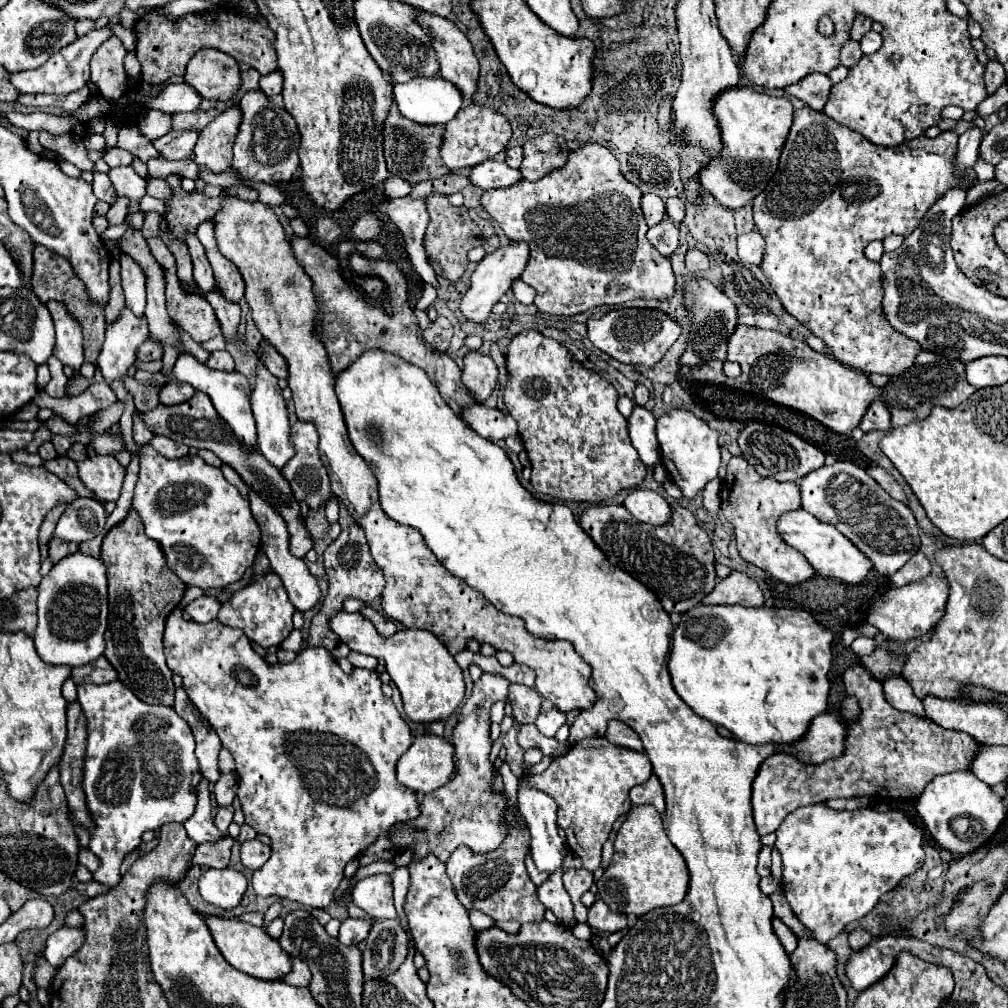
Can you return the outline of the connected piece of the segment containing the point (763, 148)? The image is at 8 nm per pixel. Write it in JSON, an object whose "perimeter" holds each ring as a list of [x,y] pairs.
{"perimeter":[[[732,88],[716,98],[714,114],[722,130],[724,152],[718,160],[710,162],[704,172],[700,172],[700,182],[702,188],[712,192],[720,204],[740,208],[754,200],[776,172],[786,136],[792,126],[794,106],[782,96],[760,94],[752,88]]]}

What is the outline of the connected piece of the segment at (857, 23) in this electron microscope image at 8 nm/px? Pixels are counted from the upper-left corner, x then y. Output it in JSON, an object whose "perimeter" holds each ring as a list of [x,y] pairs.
{"perimeter":[[[862,14],[856,16],[856,20],[852,24],[852,40],[860,40],[870,30],[870,26],[872,26],[872,18],[862,16]]]}

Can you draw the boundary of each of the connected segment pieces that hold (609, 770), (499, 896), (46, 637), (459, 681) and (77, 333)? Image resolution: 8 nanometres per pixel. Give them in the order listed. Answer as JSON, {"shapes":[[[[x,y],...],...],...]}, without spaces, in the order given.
{"shapes":[[[[592,736],[592,738],[586,738],[578,744],[572,744],[568,754],[556,758],[542,774],[530,776],[530,786],[546,792],[548,796],[552,796],[556,800],[558,824],[566,830],[568,848],[582,858],[582,864],[586,870],[594,872],[602,862],[602,844],[608,840],[608,834],[612,830],[614,820],[632,808],[632,802],[628,796],[630,788],[646,782],[650,776],[652,776],[652,766],[650,766],[650,760],[646,754],[624,748],[624,746],[610,744],[604,736]]],[[[508,806],[508,812],[504,812],[504,820],[510,822],[510,836],[500,844],[500,848],[476,856],[470,848],[456,848],[452,856],[446,862],[446,872],[454,884],[458,900],[468,910],[480,910],[488,916],[492,916],[496,922],[506,920],[518,920],[518,922],[540,922],[544,920],[546,906],[538,900],[536,884],[530,880],[526,870],[526,856],[530,852],[530,836],[528,828],[522,826],[516,820],[516,814]]],[[[76,552],[54,564],[38,586],[38,628],[34,632],[34,644],[44,662],[84,666],[102,656],[108,624],[106,594],[106,564],[100,558]]],[[[338,612],[336,616],[332,616],[328,624],[332,632],[340,638],[340,642],[346,644],[350,650],[384,658],[386,670],[402,694],[406,716],[412,722],[430,724],[436,720],[446,720],[462,702],[466,690],[462,670],[454,662],[450,652],[444,648],[444,644],[436,636],[432,636],[432,632],[404,628],[390,638],[382,638],[372,626],[372,622],[368,622],[358,612],[356,614]]],[[[52,302],[52,304],[46,304],[46,306],[48,306],[48,310],[54,318],[54,330],[56,330],[54,356],[64,366],[72,366],[78,372],[82,362],[84,362],[80,324],[66,312],[66,308],[62,304]]]]}

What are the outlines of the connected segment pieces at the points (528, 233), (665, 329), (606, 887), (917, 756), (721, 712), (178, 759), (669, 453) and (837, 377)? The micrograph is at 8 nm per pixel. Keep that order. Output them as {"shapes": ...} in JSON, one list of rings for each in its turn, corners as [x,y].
{"shapes":[[[[586,144],[574,152],[570,152],[568,156],[568,164],[556,172],[550,172],[546,174],[542,180],[538,182],[528,182],[528,180],[522,180],[518,182],[516,186],[510,186],[510,188],[502,188],[502,190],[486,190],[484,196],[482,196],[482,206],[486,208],[486,212],[500,224],[500,228],[504,230],[504,234],[510,238],[510,240],[526,240],[528,246],[530,246],[530,260],[528,260],[528,266],[522,274],[522,280],[526,284],[530,284],[538,294],[536,294],[536,300],[534,304],[538,306],[540,312],[546,312],[546,314],[554,314],[554,316],[574,316],[574,314],[580,314],[588,308],[596,308],[596,306],[606,306],[606,304],[624,304],[628,300],[634,300],[634,298],[644,298],[644,300],[670,300],[674,296],[674,272],[672,272],[672,266],[670,266],[670,260],[664,258],[646,238],[646,232],[648,232],[648,224],[642,216],[642,208],[640,208],[640,198],[642,198],[642,192],[640,188],[636,188],[634,184],[630,184],[618,170],[618,160],[612,156],[612,152],[600,144]]],[[[636,308],[610,310],[600,316],[592,314],[586,322],[586,330],[588,340],[602,352],[610,354],[614,360],[646,368],[652,368],[656,362],[660,362],[666,350],[678,340],[682,332],[682,328],[670,316],[656,310],[636,310]]],[[[644,804],[628,812],[626,822],[616,834],[614,856],[602,878],[596,882],[598,898],[612,910],[622,914],[642,916],[652,908],[664,908],[682,902],[688,888],[688,868],[682,854],[668,840],[664,824],[656,808]]],[[[850,666],[842,678],[846,694],[856,696],[862,706],[862,718],[848,724],[844,754],[818,766],[806,766],[798,758],[788,758],[786,754],[772,754],[766,758],[752,784],[754,822],[760,836],[776,832],[782,820],[800,806],[852,796],[912,800],[924,792],[934,776],[970,768],[980,746],[974,738],[964,732],[944,730],[928,718],[892,708],[882,694],[882,684],[874,680],[864,666]]],[[[698,604],[696,608],[688,610],[682,614],[680,624],[674,630],[672,636],[672,652],[670,652],[670,660],[668,660],[668,670],[672,676],[672,684],[674,690],[678,692],[678,696],[702,718],[710,720],[712,724],[724,726],[728,728],[738,740],[748,742],[748,744],[792,744],[796,740],[800,740],[806,732],[810,722],[826,712],[828,706],[828,670],[832,666],[832,632],[824,626],[820,626],[812,614],[808,614],[806,610],[784,610],[784,608],[746,608],[746,606],[704,606]]],[[[120,680],[100,686],[78,686],[78,702],[86,716],[88,728],[88,744],[82,766],[82,790],[86,796],[86,808],[94,822],[90,850],[100,858],[100,868],[92,874],[92,880],[108,884],[108,888],[116,888],[120,882],[122,860],[142,844],[142,834],[146,830],[158,832],[168,822],[182,824],[192,816],[196,808],[196,788],[202,774],[194,756],[192,730],[174,712],[174,708],[140,702]]],[[[674,408],[658,418],[656,426],[662,464],[668,470],[672,482],[684,492],[686,498],[694,498],[704,486],[718,476],[720,468],[720,446],[718,432],[712,430],[702,418],[684,408]]],[[[738,326],[728,342],[728,360],[740,364],[742,374],[738,378],[728,378],[722,372],[722,362],[708,362],[700,368],[694,366],[686,376],[678,378],[680,382],[712,382],[762,396],[808,414],[838,434],[852,432],[860,424],[868,406],[880,396],[880,388],[876,388],[864,372],[848,368],[834,358],[814,352],[808,344],[774,330]]]]}

